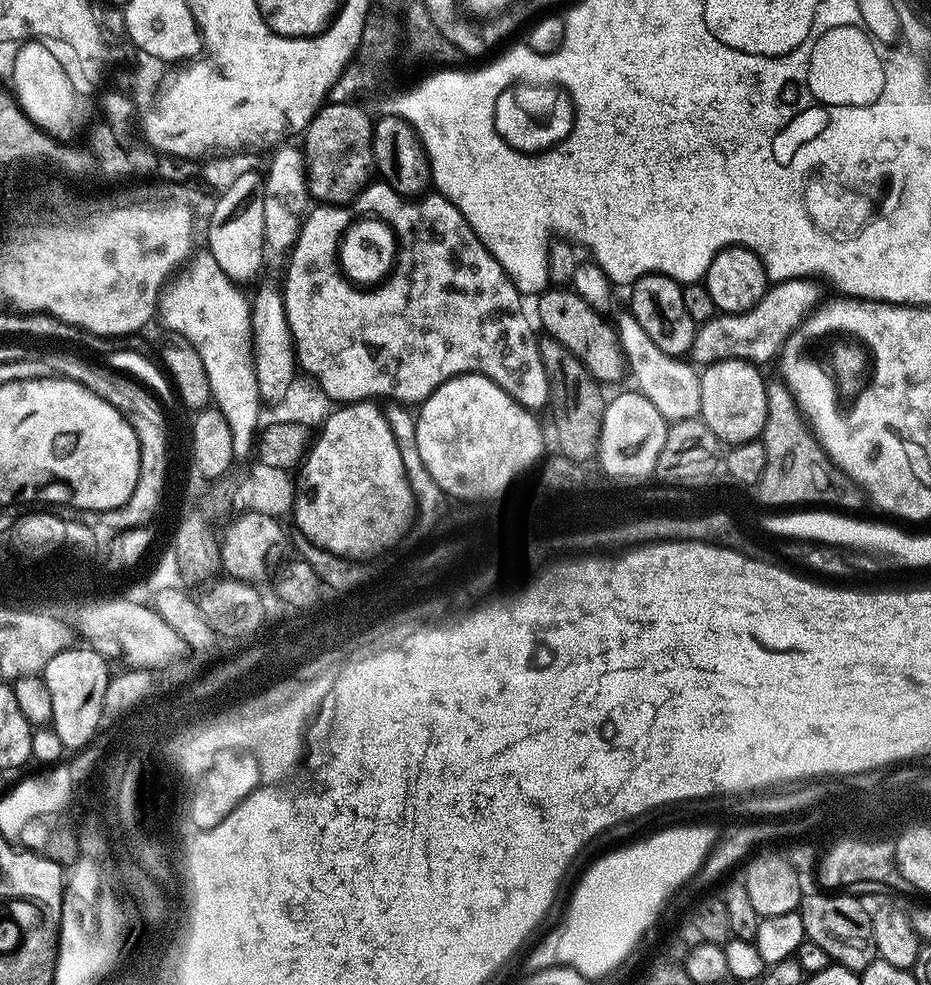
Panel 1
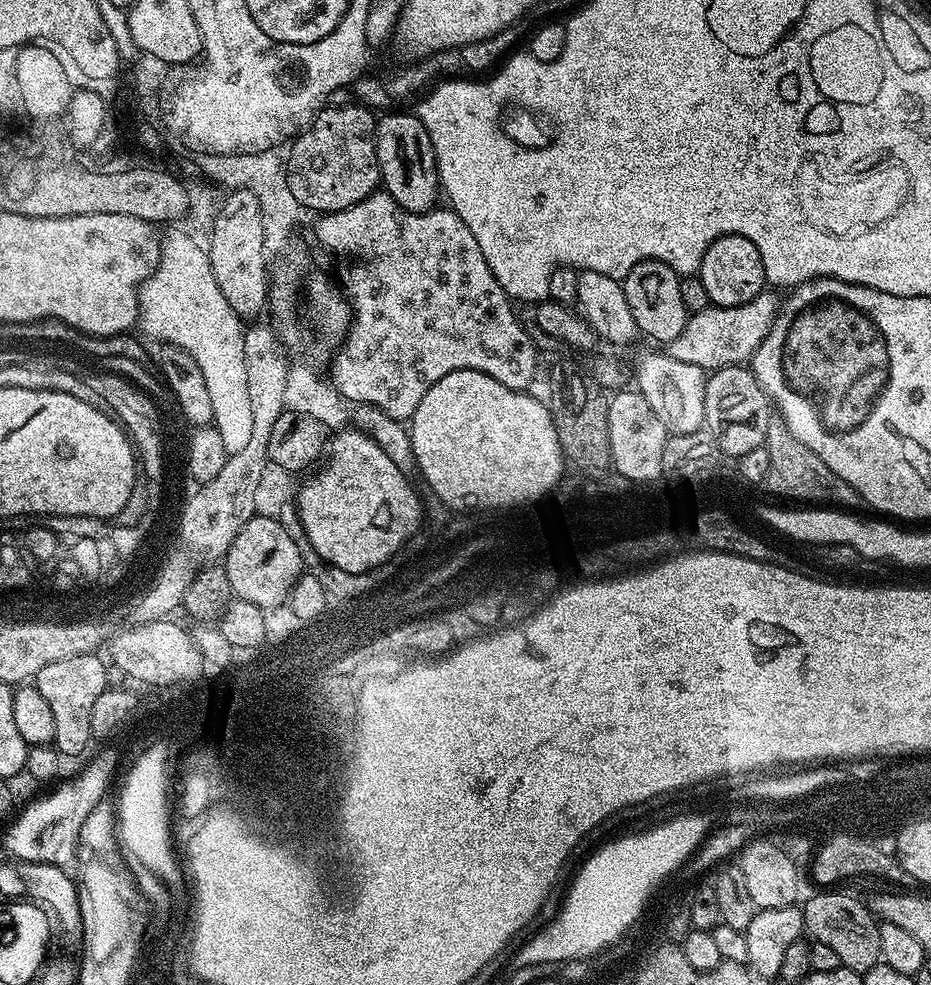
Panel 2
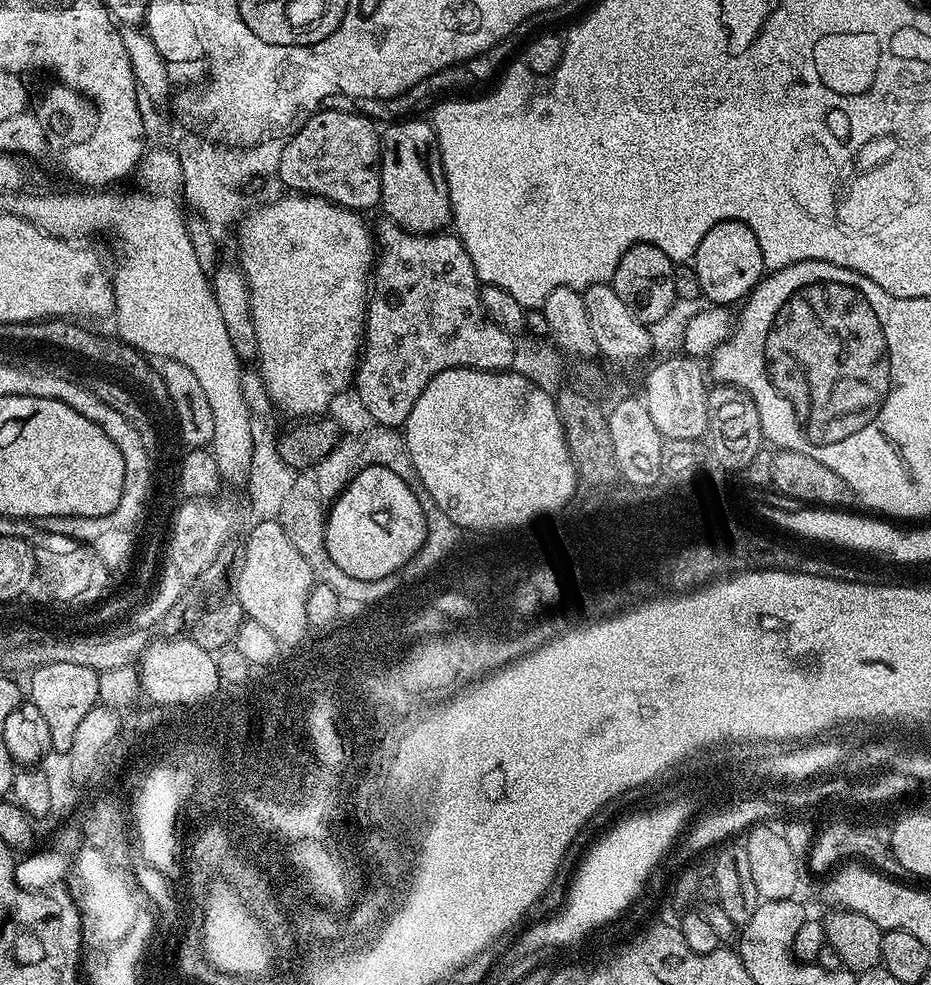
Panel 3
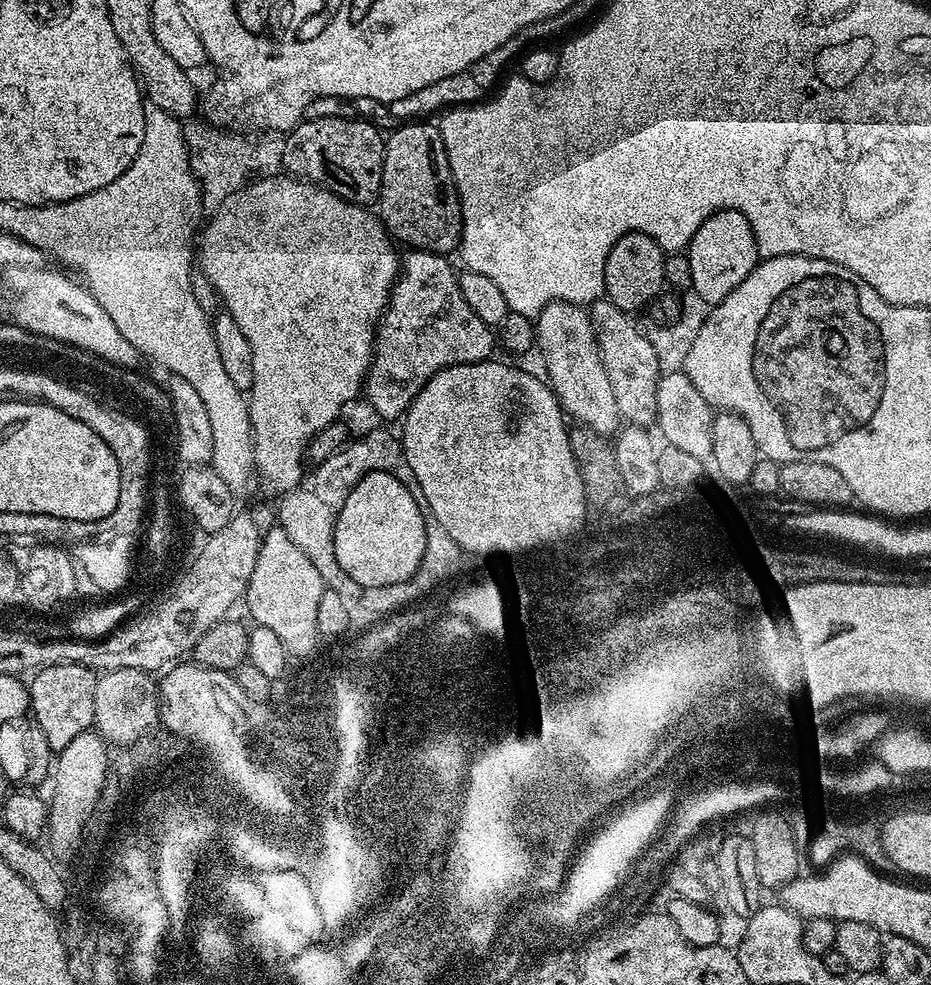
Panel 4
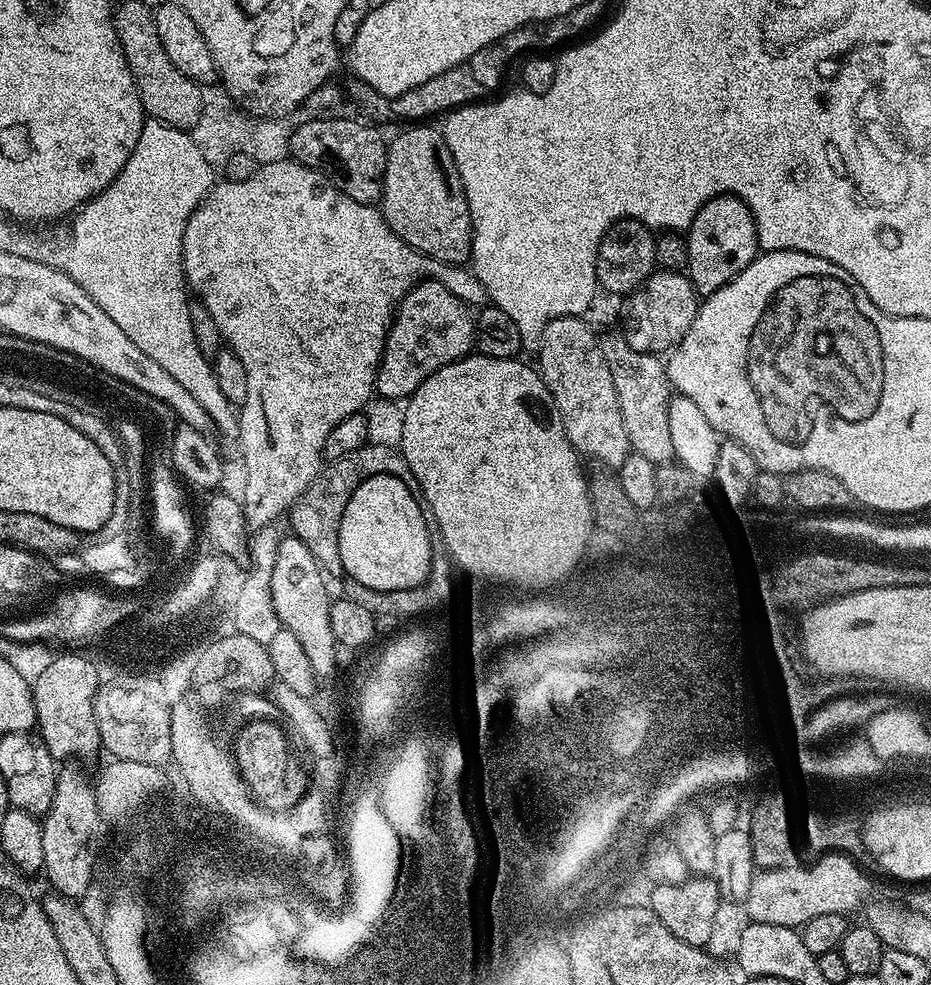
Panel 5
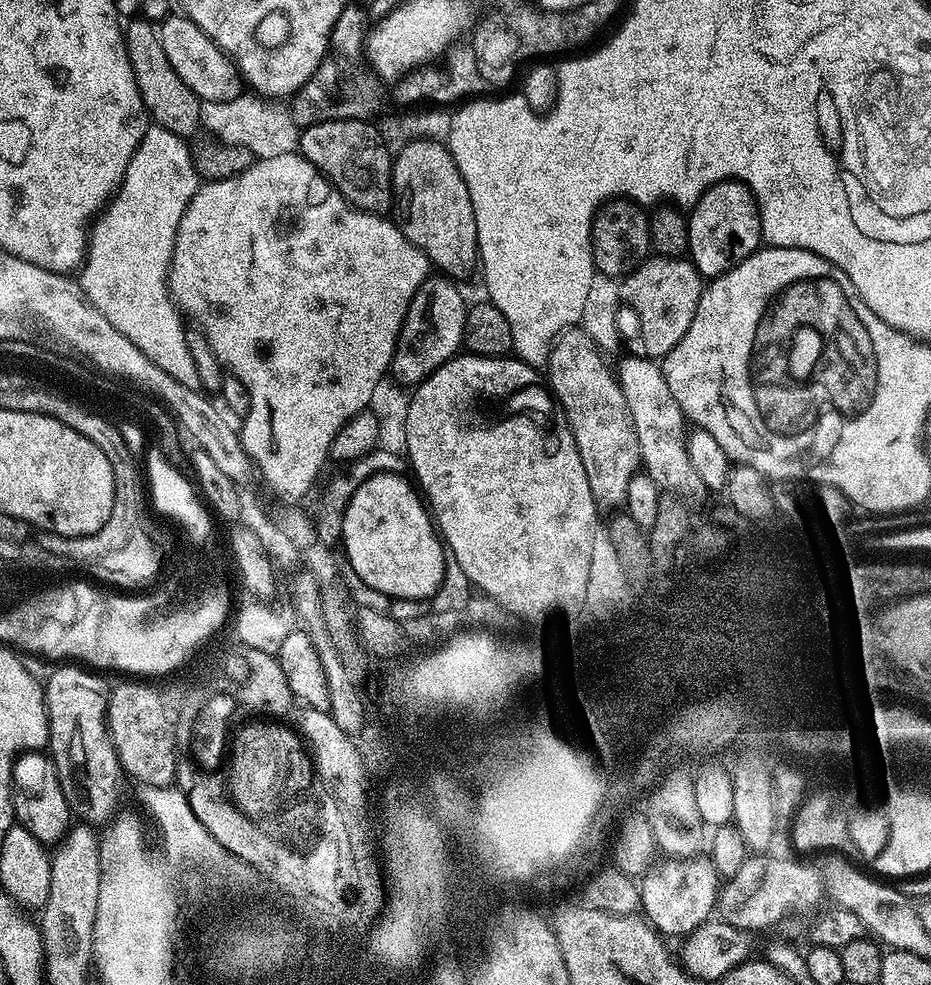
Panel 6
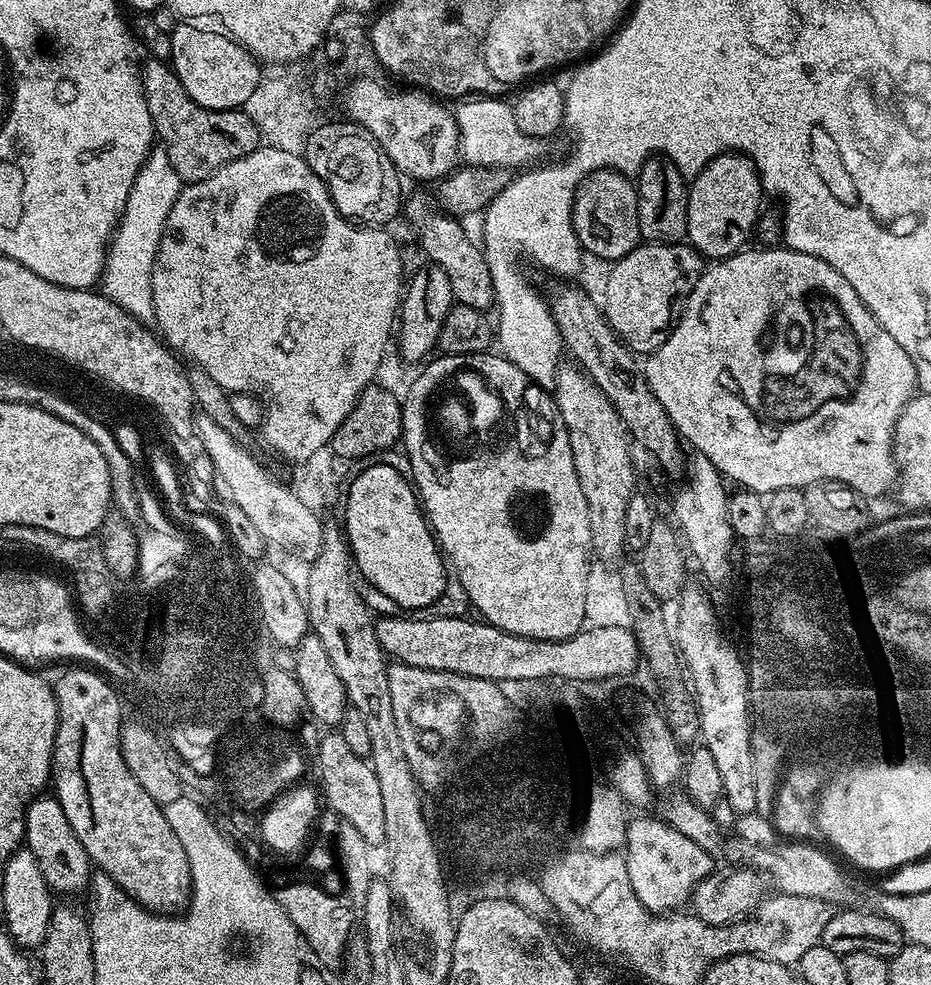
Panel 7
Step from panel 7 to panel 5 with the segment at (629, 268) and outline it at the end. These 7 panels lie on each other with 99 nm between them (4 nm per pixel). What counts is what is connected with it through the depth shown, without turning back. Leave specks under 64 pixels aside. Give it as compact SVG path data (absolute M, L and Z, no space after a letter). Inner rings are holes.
M659 269L649 276L643 287L637 288L631 296L630 314L636 319L636 326L629 340L639 352L658 354L679 343L690 328L699 308L698 294L685 273Z

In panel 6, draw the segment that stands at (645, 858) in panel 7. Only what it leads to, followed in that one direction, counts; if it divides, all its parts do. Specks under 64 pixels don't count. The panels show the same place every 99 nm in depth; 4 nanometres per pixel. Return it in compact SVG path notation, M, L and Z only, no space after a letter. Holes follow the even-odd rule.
M707 855L662 860L664 861L657 868L649 867L643 873L644 881L639 881L640 908L657 932L665 937L683 938L689 936L698 926L709 923L711 916L708 915L713 915L722 876Z

